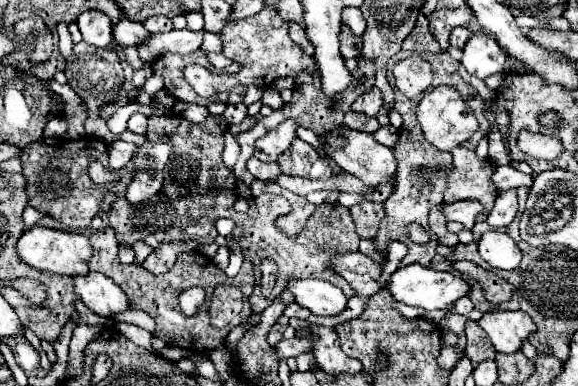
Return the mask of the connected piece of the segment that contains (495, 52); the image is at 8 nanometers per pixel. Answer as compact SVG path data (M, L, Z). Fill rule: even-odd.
M475 29L471 31L471 37L465 43L461 63L471 75L485 79L491 73L503 71L505 59L507 55L501 51L501 47L497 47L497 41L493 39L493 35L489 35L483 29Z

